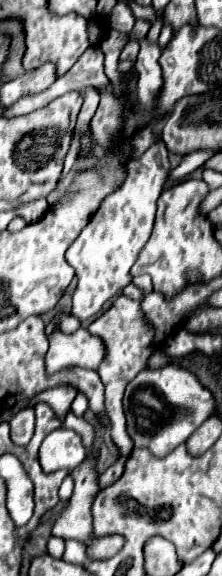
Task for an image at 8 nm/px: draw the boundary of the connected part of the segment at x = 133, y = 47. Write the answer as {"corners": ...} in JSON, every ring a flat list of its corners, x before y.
{"corners":[[130,40,126,46,124,46,119,60,136,60,140,50,140,44,138,40]]}

